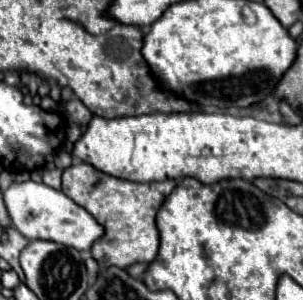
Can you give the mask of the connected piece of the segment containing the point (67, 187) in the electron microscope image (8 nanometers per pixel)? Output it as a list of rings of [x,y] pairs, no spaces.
[[[75,163],[63,171],[61,191],[77,205],[87,209],[105,227],[105,235],[91,247],[91,255],[97,259],[97,263],[101,267],[117,265],[121,269],[127,269],[133,263],[155,261],[159,253],[159,229],[155,217],[159,207],[175,187],[175,179],[165,179],[161,183],[135,183],[105,175],[91,165]]]

